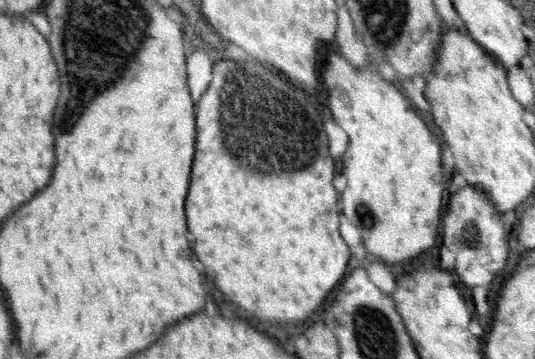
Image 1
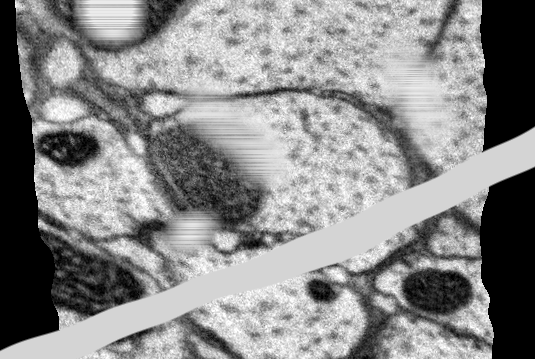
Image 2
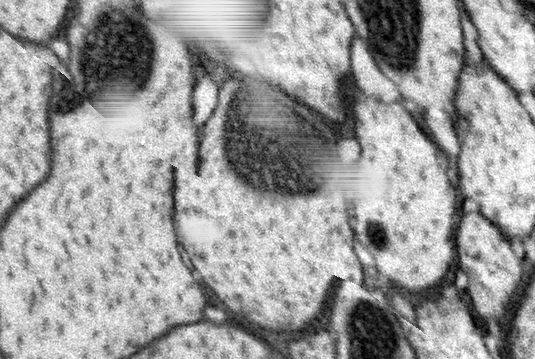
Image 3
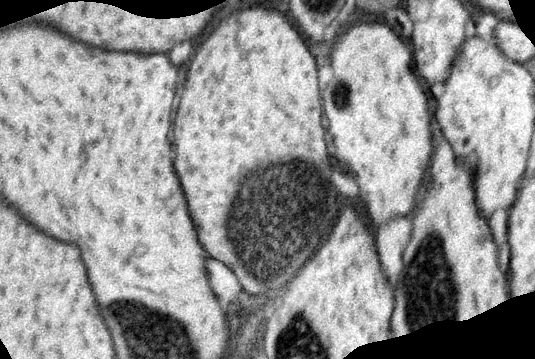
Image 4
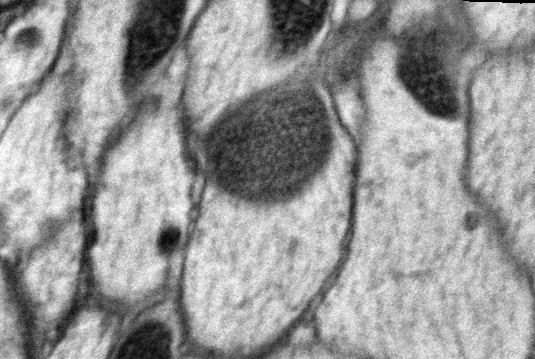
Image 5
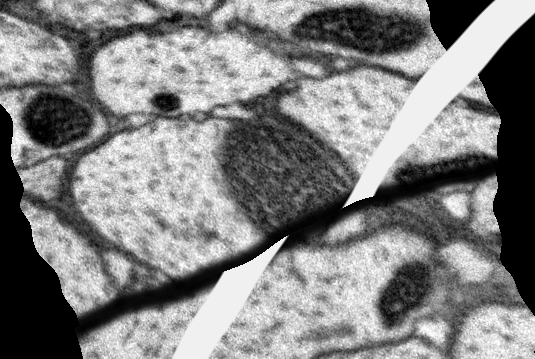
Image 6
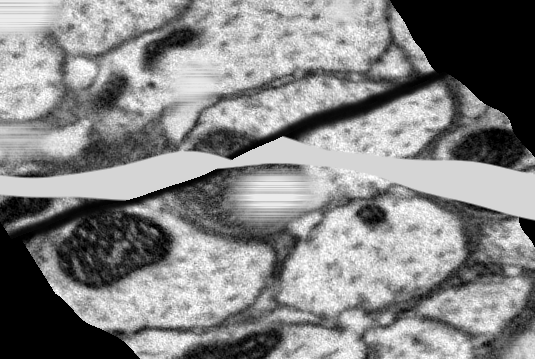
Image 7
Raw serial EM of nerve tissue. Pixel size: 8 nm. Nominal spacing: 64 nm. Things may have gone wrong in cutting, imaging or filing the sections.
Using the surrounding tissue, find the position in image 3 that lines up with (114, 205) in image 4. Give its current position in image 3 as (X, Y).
(103, 201)

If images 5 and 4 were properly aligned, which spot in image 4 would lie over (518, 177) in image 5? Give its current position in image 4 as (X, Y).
(34, 270)

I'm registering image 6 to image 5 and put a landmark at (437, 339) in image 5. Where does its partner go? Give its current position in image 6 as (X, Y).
(144, 356)

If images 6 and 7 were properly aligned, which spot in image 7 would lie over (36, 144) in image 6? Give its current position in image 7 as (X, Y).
(497, 126)

